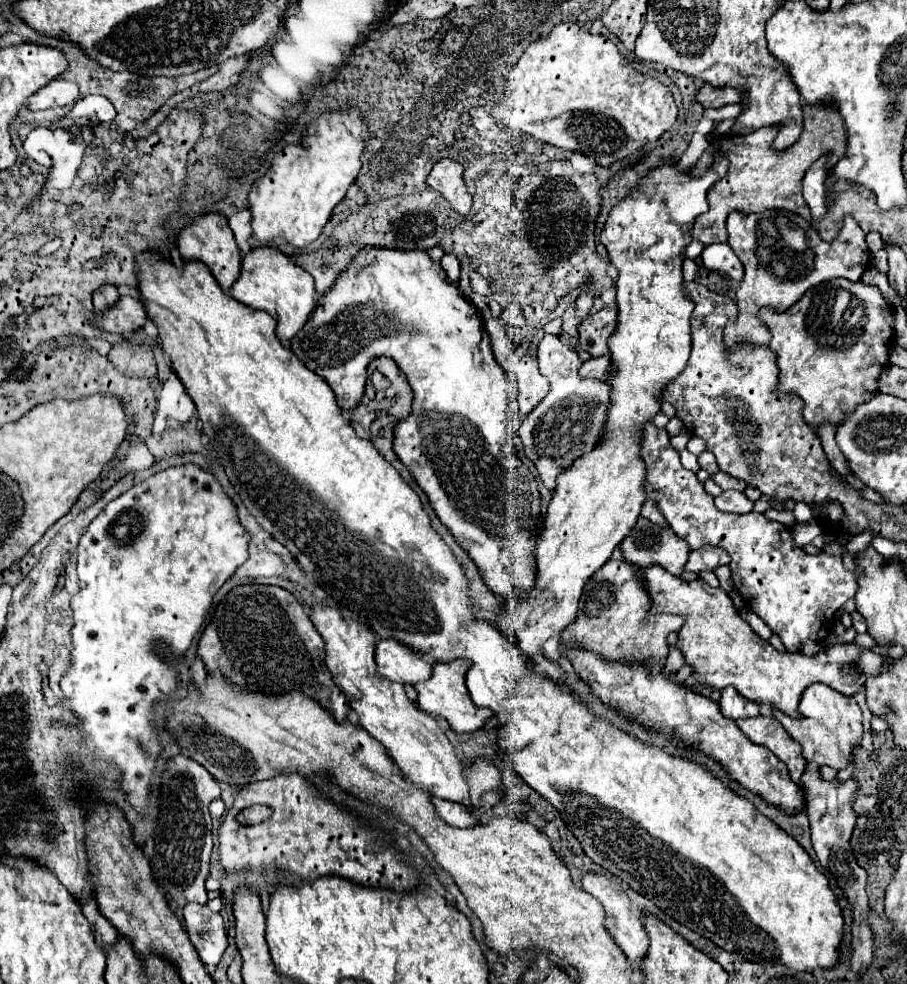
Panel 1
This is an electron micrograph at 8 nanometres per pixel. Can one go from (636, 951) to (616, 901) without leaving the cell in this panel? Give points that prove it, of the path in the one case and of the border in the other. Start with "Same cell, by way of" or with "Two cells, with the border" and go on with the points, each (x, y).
Same cell, by way of (637, 945)

